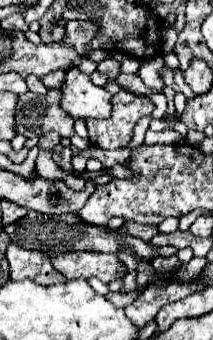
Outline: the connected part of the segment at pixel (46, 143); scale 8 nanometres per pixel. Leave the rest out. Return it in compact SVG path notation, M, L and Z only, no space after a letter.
M46 132L46 134L40 136L38 150L40 150L40 152L52 152L58 144L60 144L60 136L58 136L58 132Z

